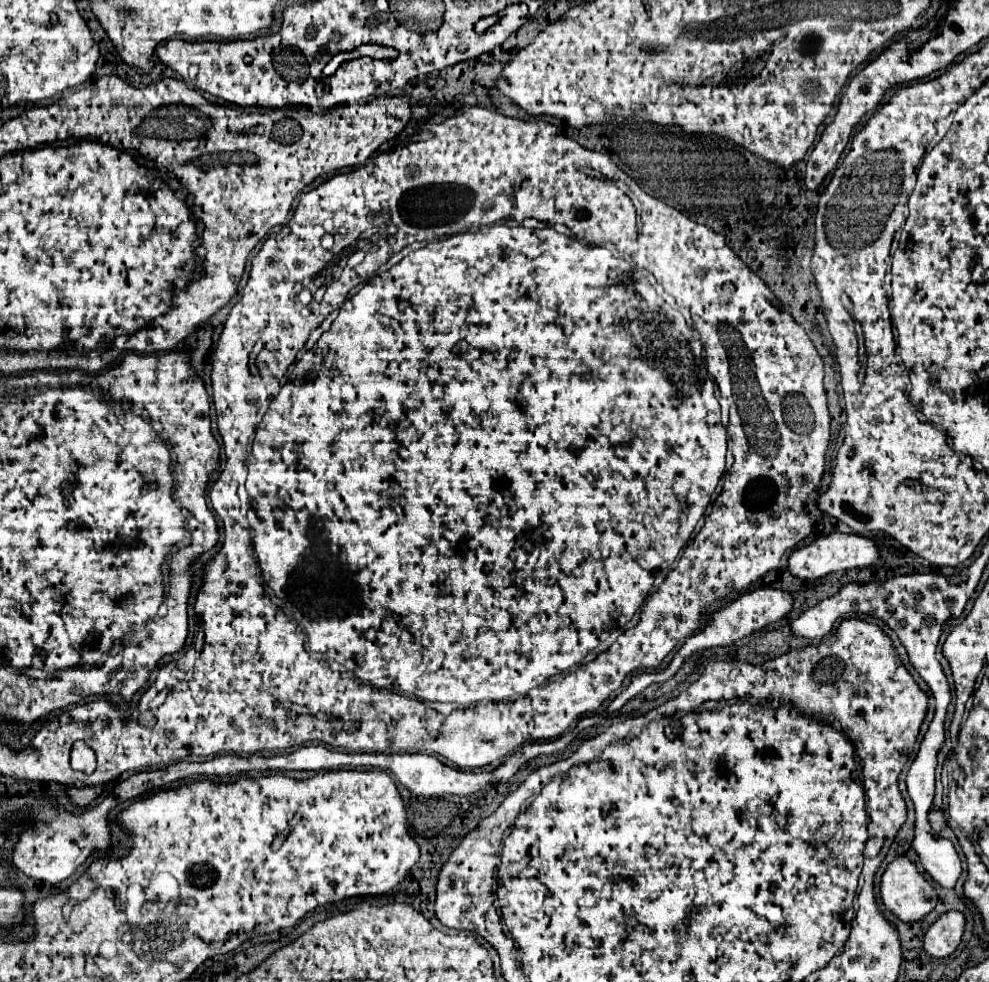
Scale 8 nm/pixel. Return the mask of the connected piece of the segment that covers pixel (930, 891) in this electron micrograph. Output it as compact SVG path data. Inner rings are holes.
M897 857L887 865L881 879L881 895L887 909L907 923L929 915L939 901L933 885L905 857Z

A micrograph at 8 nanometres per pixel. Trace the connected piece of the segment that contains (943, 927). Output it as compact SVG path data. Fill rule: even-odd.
M947 911L943 913L931 927L929 931L925 933L925 951L931 955L931 957L949 957L957 945L961 943L961 937L963 937L963 931L965 931L965 915L961 911Z

